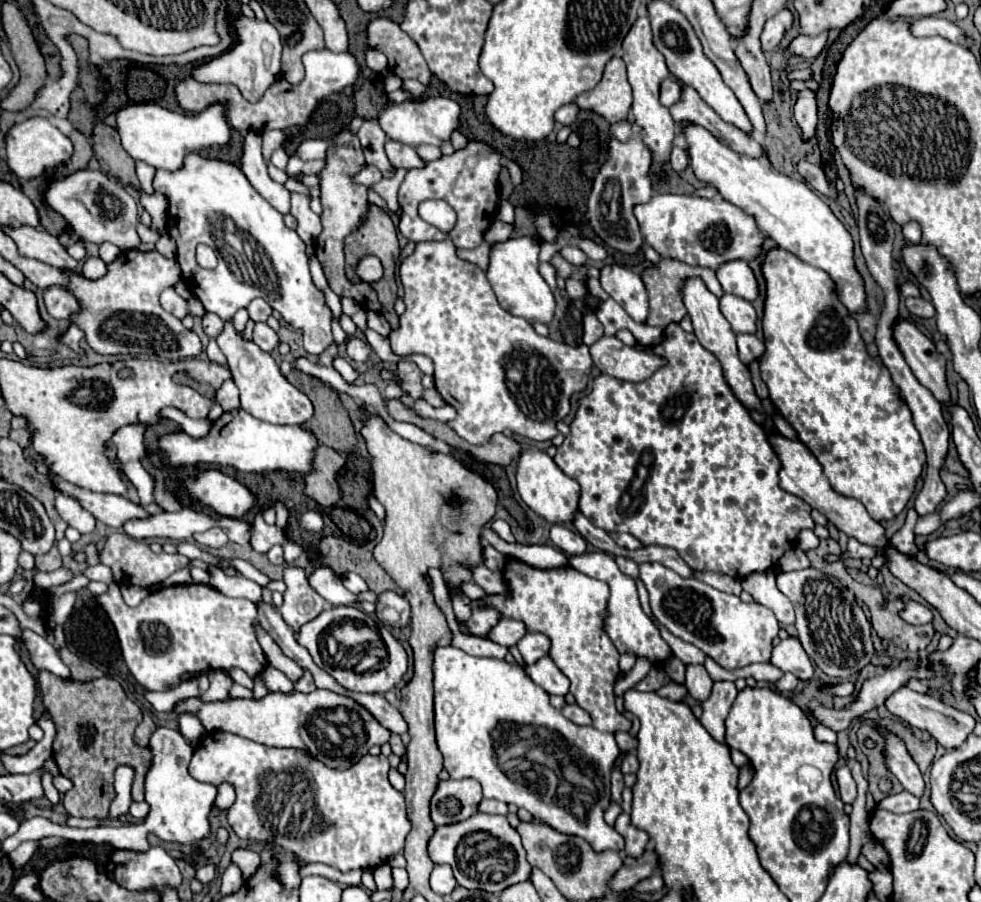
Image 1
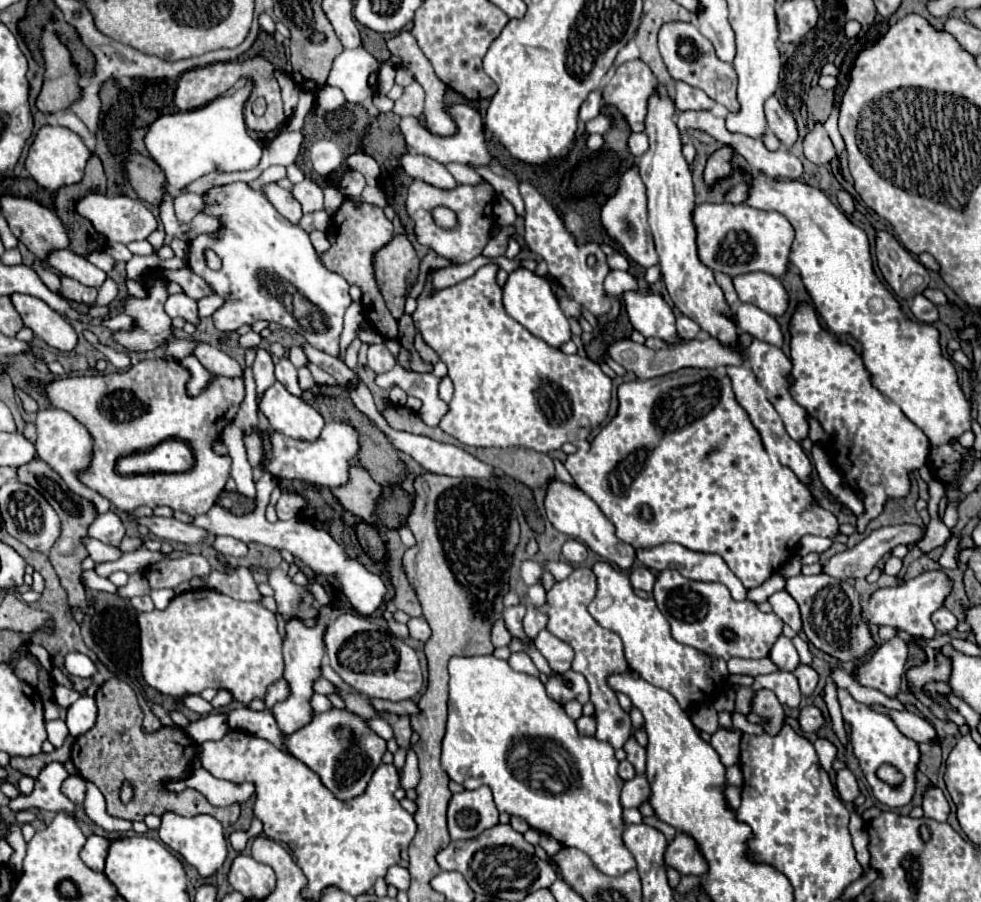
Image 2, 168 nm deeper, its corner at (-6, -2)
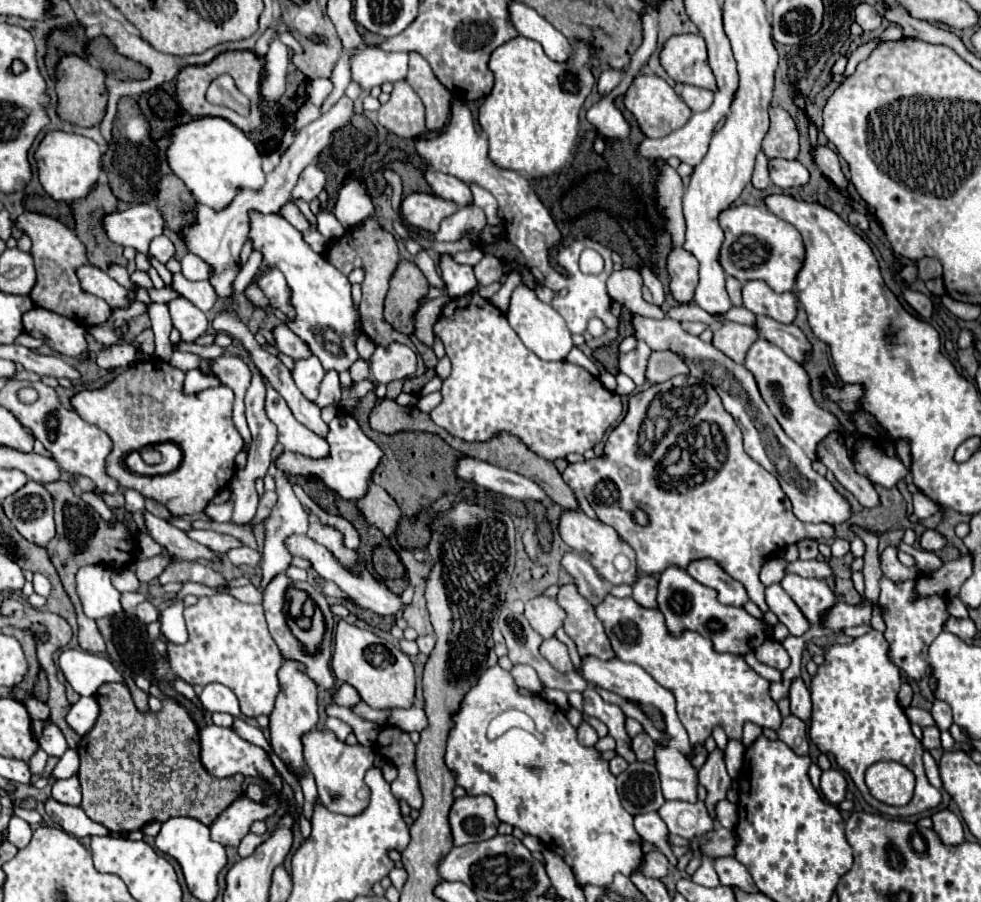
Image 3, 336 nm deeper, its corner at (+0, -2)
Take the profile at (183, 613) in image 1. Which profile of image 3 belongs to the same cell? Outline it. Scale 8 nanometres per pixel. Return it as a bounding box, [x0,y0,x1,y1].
[152,595,284,717]

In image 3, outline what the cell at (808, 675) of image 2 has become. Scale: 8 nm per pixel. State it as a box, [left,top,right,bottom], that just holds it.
[788,677,812,721]

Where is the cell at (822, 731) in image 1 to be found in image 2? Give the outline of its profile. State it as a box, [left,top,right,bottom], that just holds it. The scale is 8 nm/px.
[814,739,836,771]

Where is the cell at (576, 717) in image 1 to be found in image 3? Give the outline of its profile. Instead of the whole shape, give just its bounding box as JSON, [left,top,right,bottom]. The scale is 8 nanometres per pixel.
[578,721,598,747]

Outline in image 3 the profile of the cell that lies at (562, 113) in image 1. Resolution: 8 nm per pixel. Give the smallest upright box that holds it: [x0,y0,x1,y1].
[598,71,622,93]

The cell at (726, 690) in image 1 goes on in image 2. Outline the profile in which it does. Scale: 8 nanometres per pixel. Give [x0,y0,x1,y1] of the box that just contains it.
[710,729,742,767]

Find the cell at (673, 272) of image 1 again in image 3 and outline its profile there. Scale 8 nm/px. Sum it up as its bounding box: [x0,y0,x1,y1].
[726,277,742,305]

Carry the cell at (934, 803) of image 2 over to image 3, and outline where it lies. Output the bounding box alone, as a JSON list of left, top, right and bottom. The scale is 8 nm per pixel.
[932,809,964,845]

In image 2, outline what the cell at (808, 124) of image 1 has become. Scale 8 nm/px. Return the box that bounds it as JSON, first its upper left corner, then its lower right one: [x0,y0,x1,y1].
[804,123,838,165]

